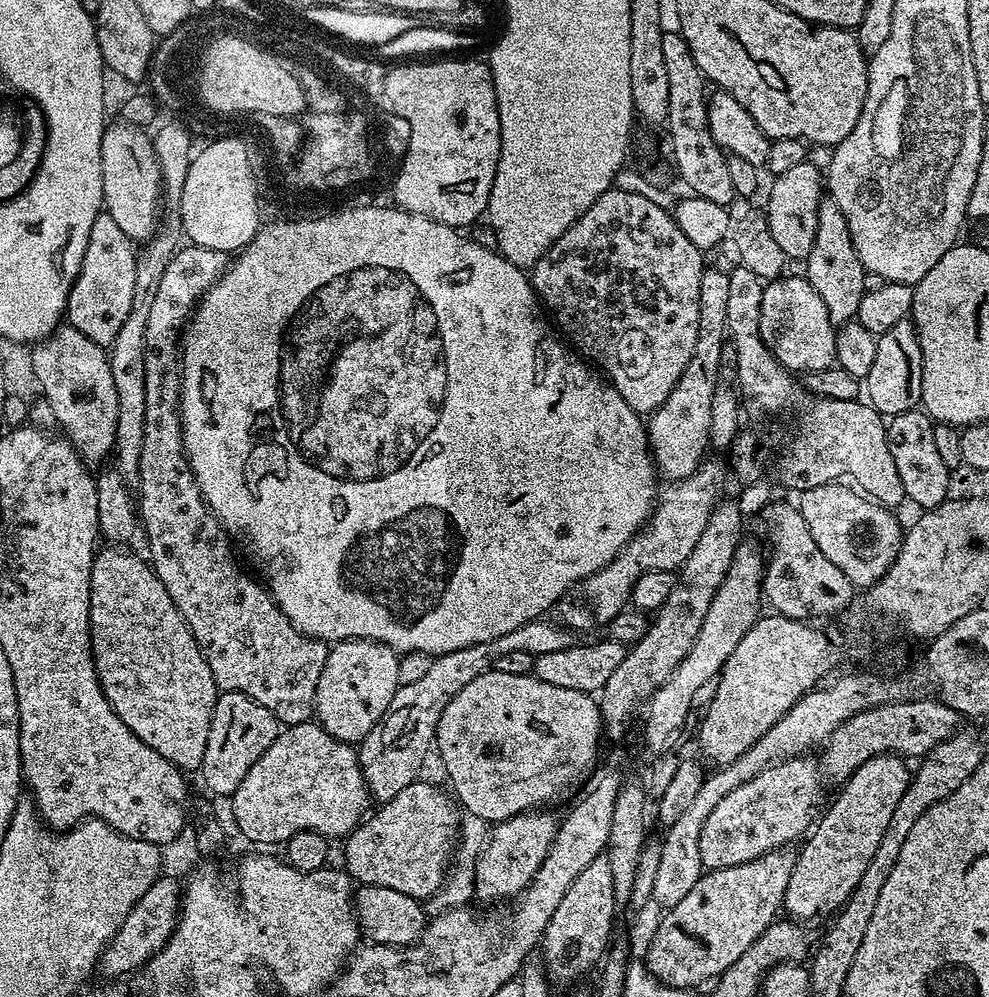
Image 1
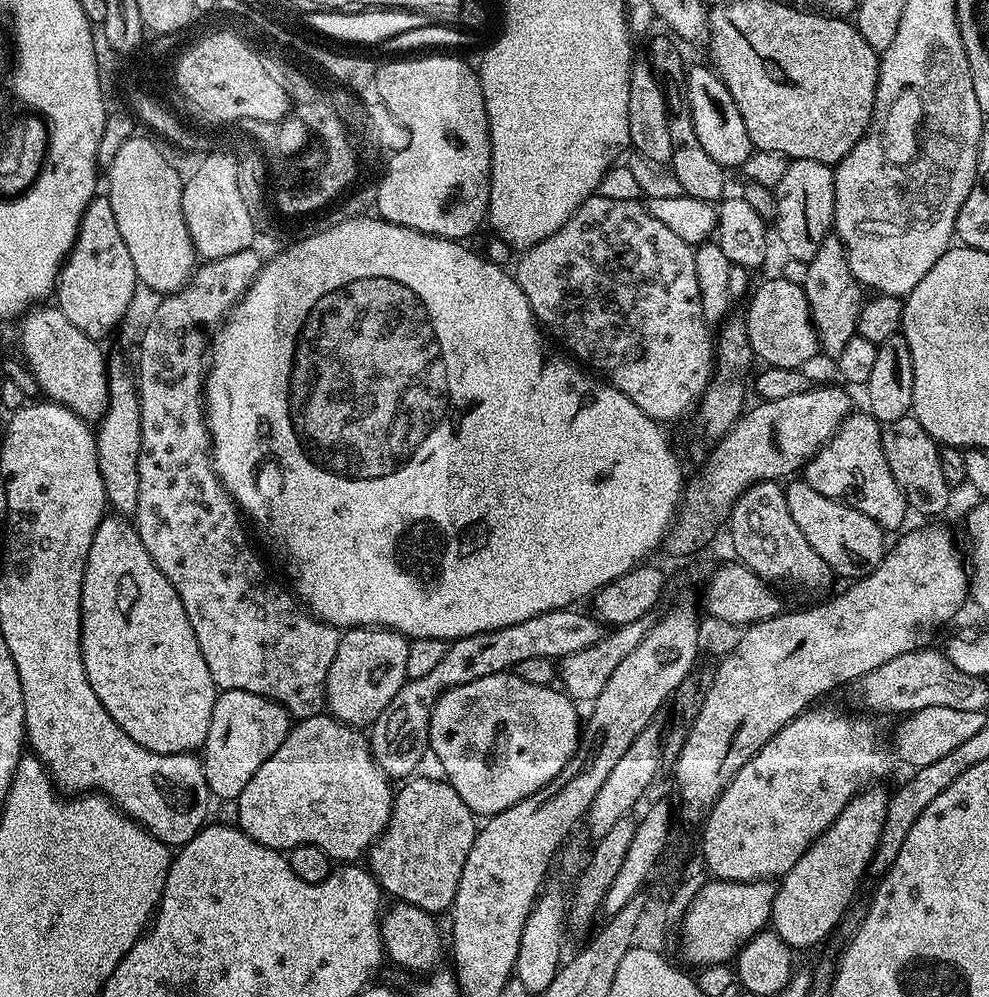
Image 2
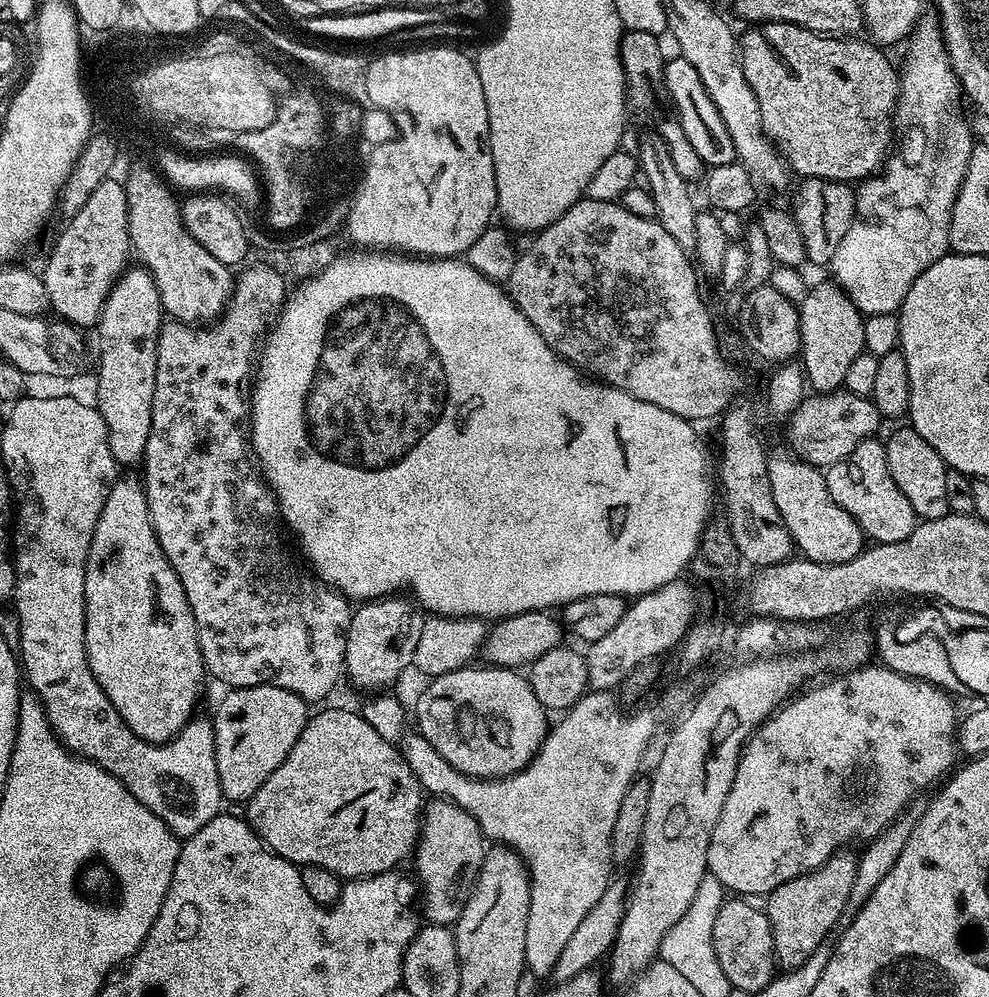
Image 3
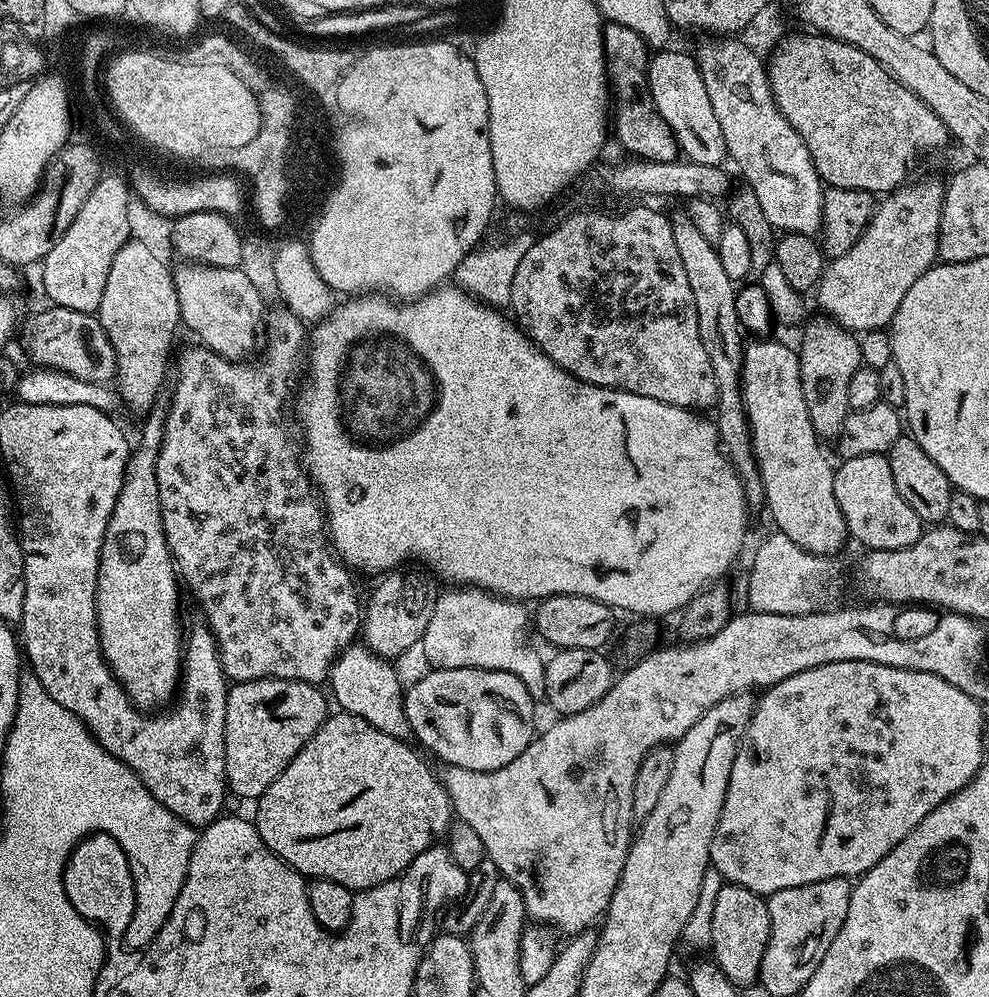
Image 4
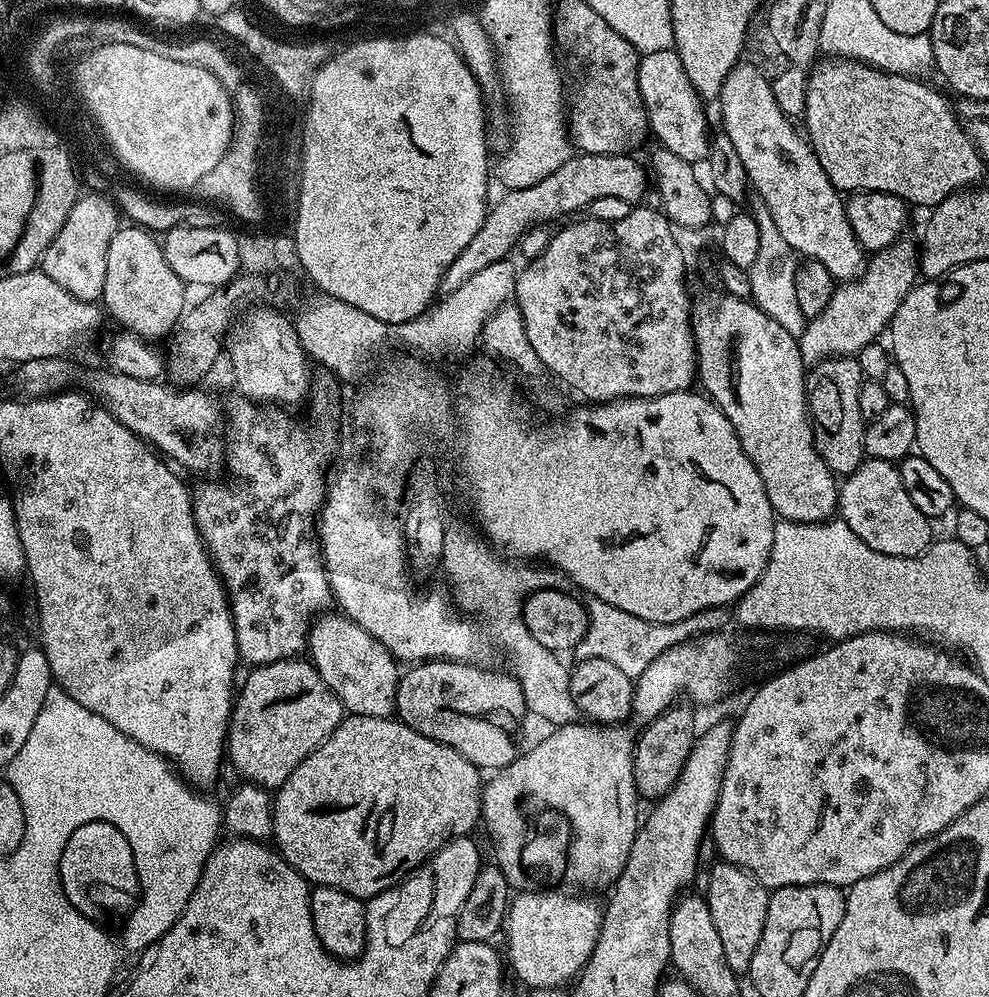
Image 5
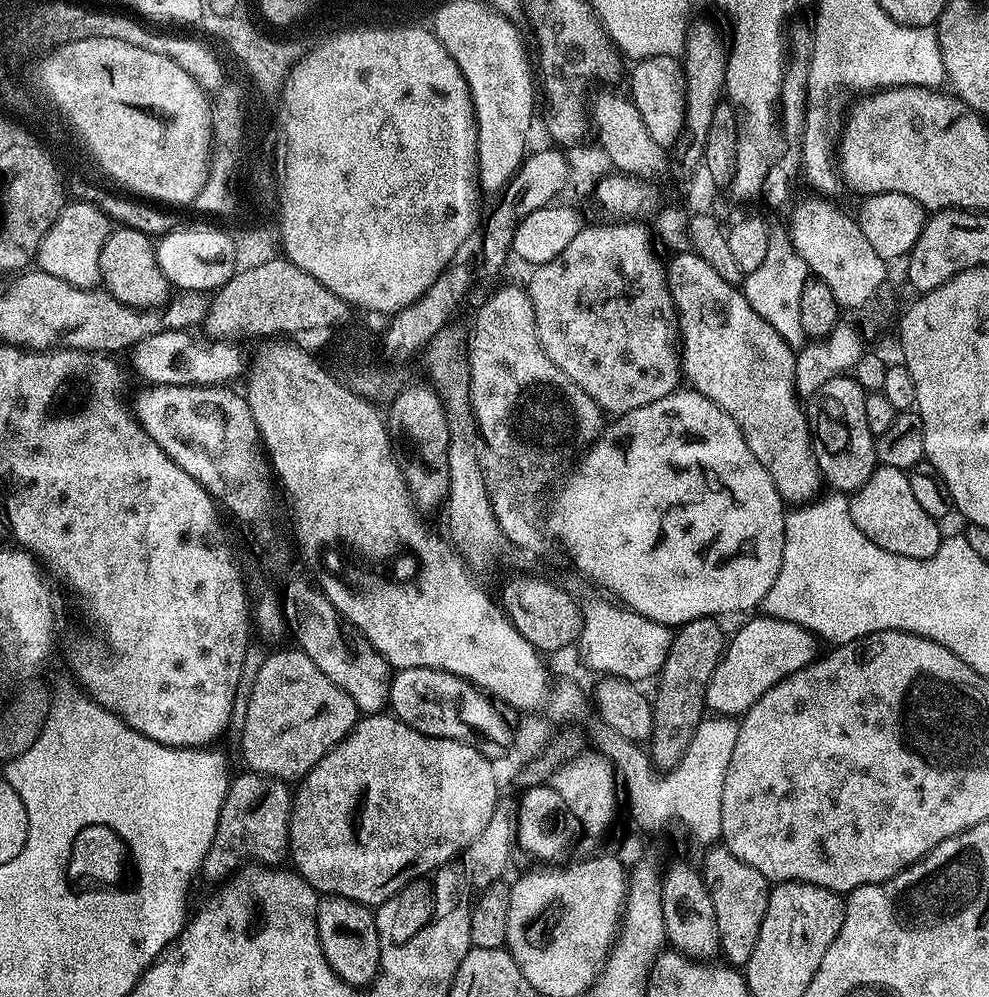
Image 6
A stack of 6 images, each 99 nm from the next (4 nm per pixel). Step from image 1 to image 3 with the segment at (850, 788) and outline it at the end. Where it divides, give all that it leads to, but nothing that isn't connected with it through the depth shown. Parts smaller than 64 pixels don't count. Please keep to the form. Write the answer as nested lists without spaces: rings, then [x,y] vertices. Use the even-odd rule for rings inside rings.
[[[844,850],[837,852],[822,867],[802,874],[768,893],[766,911],[774,938],[772,952],[776,955],[776,963],[781,969],[791,970],[805,964],[814,954],[814,950],[818,950],[818,946],[829,939],[828,931],[836,928],[838,914],[842,914],[842,906],[846,906],[846,902],[850,898],[850,890],[854,886],[856,877],[857,857],[855,855],[847,856],[846,853],[847,851]]]

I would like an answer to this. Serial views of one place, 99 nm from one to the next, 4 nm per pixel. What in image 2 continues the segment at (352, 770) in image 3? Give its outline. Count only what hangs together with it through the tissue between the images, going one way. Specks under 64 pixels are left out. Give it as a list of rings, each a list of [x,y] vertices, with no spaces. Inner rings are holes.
[[[331,714],[311,716],[305,720],[296,720],[289,727],[282,746],[278,746],[278,750],[274,750],[274,754],[270,754],[270,758],[266,758],[266,762],[262,762],[262,766],[258,766],[254,778],[250,778],[250,782],[246,782],[246,790],[242,790],[242,794],[234,802],[237,820],[235,820],[235,823],[240,831],[246,833],[250,838],[254,838],[254,842],[258,842],[267,848],[291,850],[303,844],[313,844],[321,848],[333,861],[356,862],[377,843],[379,837],[384,835],[384,829],[388,827],[391,821],[394,811],[394,788],[391,788],[390,785],[392,784],[389,778],[384,775],[383,770],[376,764],[376,760],[369,748],[369,741],[361,729],[353,728],[351,724],[344,724]]]

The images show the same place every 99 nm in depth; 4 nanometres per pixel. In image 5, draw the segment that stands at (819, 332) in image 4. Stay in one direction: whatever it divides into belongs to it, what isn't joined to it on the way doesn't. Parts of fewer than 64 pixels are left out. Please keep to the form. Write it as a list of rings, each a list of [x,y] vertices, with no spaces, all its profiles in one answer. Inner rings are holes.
[[[825,358],[811,365],[806,376],[808,415],[812,425],[812,443],[826,466],[837,477],[843,478],[866,459],[864,429],[866,421],[858,410],[858,390],[866,377],[856,358]]]

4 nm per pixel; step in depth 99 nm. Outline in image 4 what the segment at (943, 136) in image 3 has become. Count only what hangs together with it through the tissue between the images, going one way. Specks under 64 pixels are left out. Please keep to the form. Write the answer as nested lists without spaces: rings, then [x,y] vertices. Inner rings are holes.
[[[905,183],[875,205],[868,226],[852,246],[825,267],[814,297],[823,311],[856,334],[884,330],[891,325],[906,290],[937,263],[940,251],[940,215],[943,183]]]

